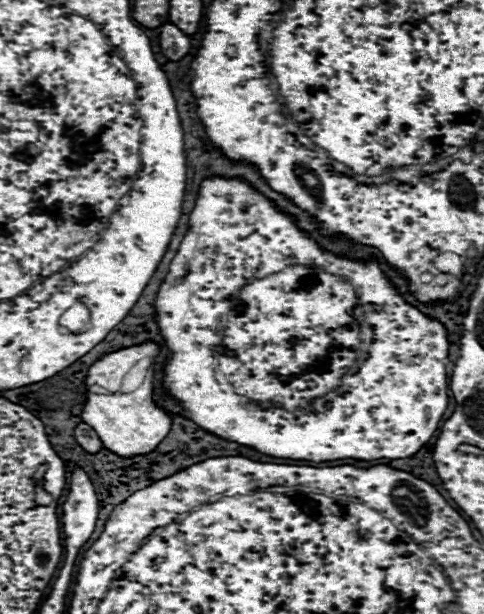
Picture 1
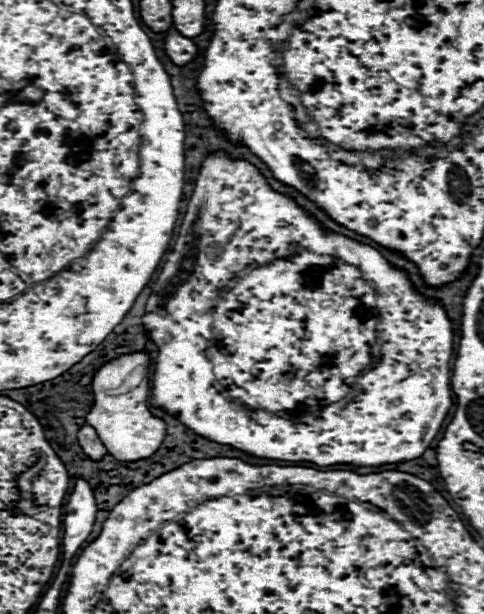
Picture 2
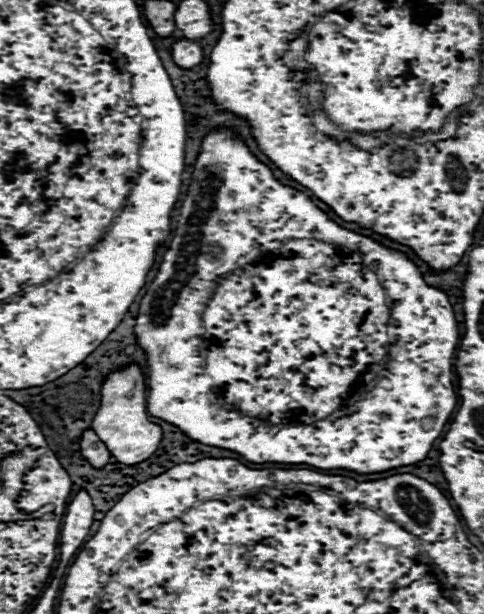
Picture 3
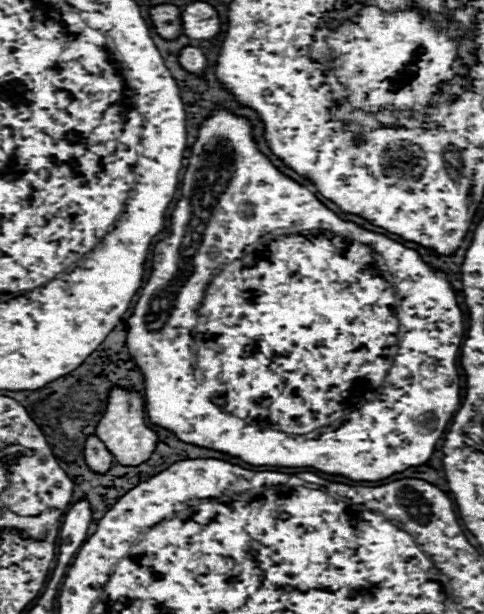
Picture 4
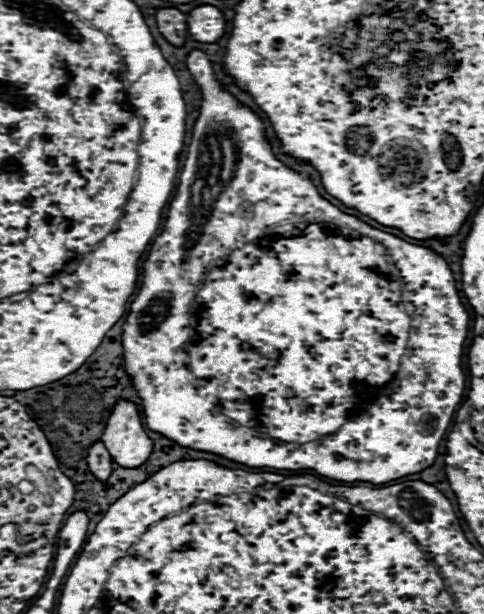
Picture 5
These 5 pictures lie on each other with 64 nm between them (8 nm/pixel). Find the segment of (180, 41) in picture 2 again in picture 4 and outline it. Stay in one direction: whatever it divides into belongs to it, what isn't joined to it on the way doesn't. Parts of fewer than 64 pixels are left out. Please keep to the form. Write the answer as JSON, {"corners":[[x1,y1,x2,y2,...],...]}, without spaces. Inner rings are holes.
{"corners":[[186,46,182,52,180,52,180,64,184,70,196,74,196,76,204,76,206,72,206,66,208,66,208,60,204,56,204,52,200,48,194,48,194,46]]}

